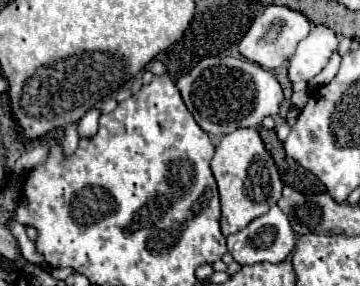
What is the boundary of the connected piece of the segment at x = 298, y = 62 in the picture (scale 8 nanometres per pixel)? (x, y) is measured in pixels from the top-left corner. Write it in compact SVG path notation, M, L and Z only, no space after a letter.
M314 26L310 34L298 44L296 54L290 60L288 74L292 82L308 82L314 78L330 60L332 52L338 48L338 38L332 28L328 26Z

